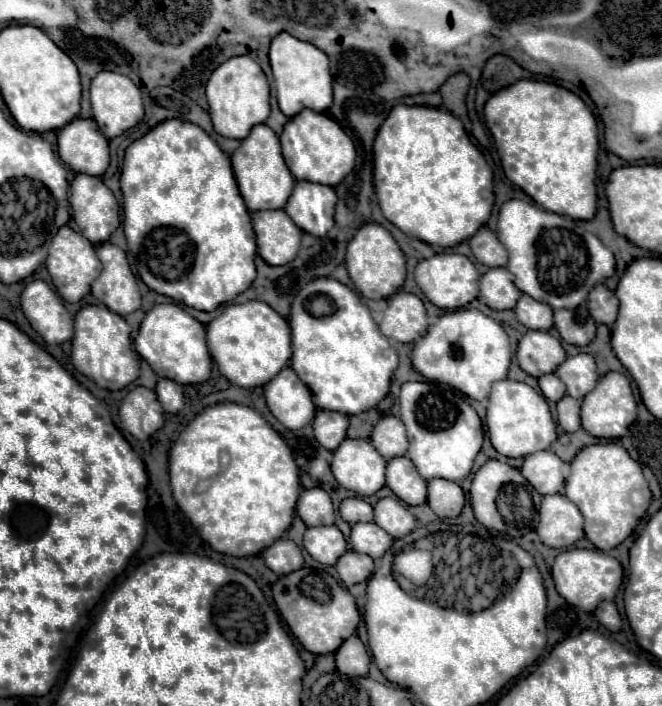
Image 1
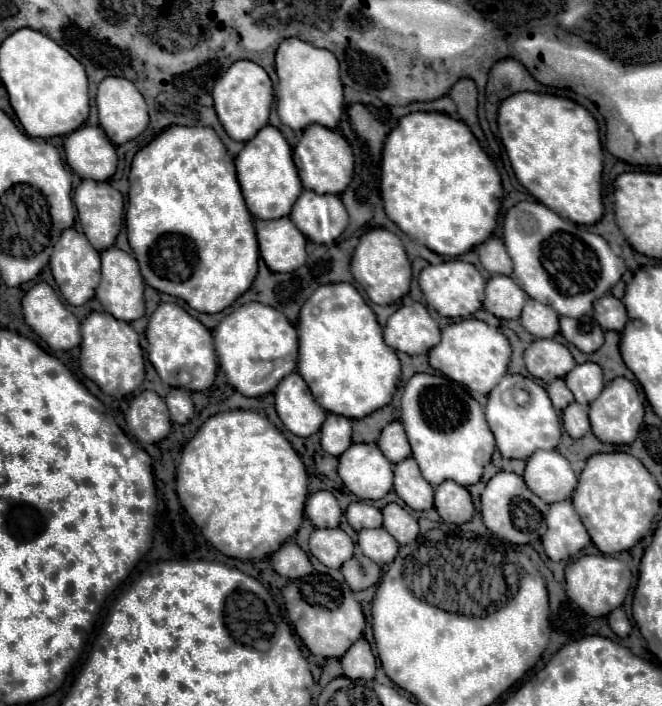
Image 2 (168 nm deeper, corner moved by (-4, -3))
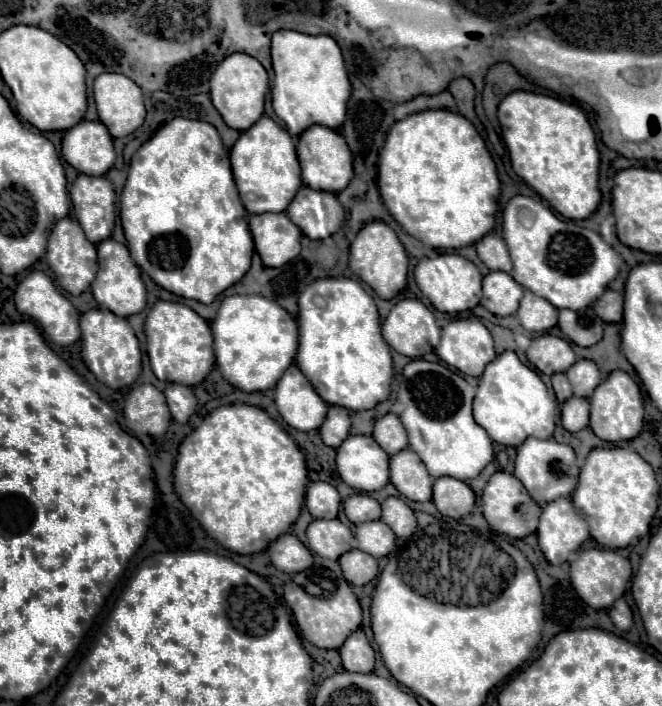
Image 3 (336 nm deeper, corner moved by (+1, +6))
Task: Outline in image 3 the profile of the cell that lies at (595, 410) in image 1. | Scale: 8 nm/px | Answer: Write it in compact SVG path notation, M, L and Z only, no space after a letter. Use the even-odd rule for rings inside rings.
M612 371L590 397L590 429L604 441L620 443L638 437L644 425L644 405L638 383L624 371Z

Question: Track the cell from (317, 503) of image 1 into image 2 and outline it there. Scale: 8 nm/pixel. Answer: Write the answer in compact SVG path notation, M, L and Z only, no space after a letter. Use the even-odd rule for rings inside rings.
M319 490L307 498L305 516L315 528L337 528L341 522L341 508L331 492Z

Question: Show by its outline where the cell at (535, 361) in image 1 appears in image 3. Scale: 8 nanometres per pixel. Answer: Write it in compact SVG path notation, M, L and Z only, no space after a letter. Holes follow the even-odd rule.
M540 335L528 349L528 359L538 371L554 375L554 373L564 373L570 365L574 365L576 355L572 347L560 337Z

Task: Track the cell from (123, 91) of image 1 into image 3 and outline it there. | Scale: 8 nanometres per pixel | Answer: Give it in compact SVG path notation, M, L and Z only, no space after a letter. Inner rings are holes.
M102 73L94 81L94 99L100 121L112 137L134 133L146 117L140 87L120 73Z

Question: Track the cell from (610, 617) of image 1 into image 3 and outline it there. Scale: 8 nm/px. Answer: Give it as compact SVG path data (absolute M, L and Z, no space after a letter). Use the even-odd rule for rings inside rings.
M618 599L612 607L610 607L610 617L614 621L614 625L620 629L620 631L628 631L634 623L634 615L632 615L632 609L630 605L624 601L624 599Z

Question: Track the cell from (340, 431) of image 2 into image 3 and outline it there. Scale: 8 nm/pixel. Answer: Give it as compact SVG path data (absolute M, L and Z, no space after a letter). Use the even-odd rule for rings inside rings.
M332 405L328 409L326 421L322 423L322 429L320 429L322 441L328 447L334 447L336 449L348 437L348 431L350 431L350 415L348 415L348 411L342 409L342 407Z

